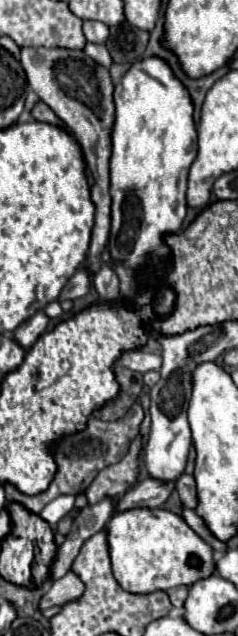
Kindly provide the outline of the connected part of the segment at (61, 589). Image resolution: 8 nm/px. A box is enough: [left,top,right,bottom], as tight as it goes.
[39,573,85,609]

